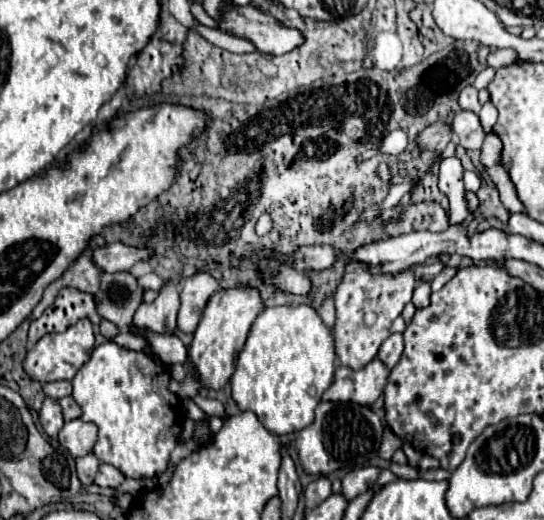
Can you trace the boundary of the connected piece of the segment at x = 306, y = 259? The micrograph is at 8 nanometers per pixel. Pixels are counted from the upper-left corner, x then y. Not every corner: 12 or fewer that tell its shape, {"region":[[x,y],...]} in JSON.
{"region":[[326,245],[294,253],[294,269],[326,269],[338,251]]}

